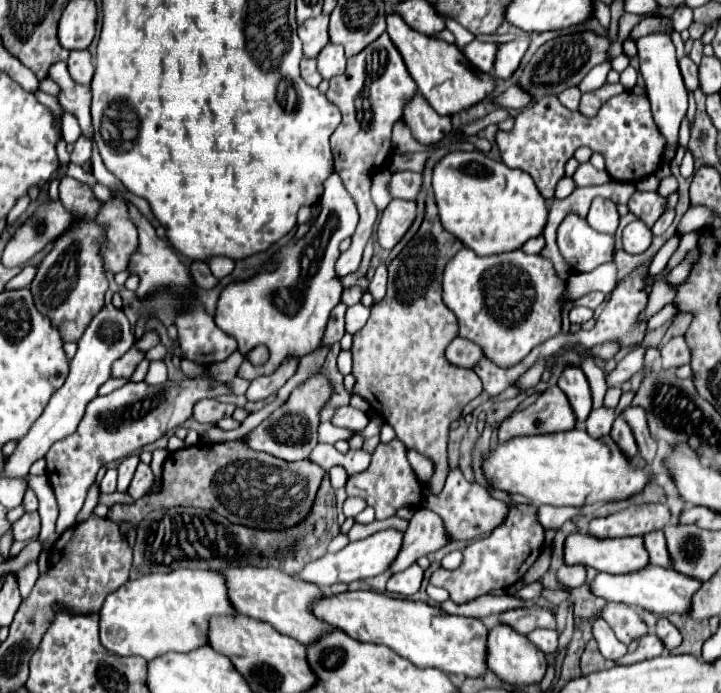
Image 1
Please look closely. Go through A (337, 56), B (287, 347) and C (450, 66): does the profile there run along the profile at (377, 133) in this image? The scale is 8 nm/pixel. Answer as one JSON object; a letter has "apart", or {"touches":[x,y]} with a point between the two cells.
{"A":{"touches":[342,73]},"B":{"touches":[352,199]},"C":{"touches":[402,58]}}

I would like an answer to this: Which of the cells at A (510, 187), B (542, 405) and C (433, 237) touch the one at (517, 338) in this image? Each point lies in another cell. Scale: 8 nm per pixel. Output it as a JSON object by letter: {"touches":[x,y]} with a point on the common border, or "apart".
{"A":{"touches":[491,254]},"B":"apart","C":{"touches":[442,291]}}

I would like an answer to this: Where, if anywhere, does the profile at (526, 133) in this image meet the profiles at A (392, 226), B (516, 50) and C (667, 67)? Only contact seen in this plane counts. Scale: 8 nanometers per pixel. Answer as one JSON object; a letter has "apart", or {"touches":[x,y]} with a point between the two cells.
{"A":"apart","B":"apart","C":{"touches":[656,128]}}

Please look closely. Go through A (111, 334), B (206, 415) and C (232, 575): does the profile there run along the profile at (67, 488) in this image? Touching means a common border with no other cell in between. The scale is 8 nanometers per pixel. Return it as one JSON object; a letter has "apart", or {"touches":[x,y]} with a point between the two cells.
{"A":{"touches":[75,428]},"B":{"touches":[200,399]},"C":"apart"}

